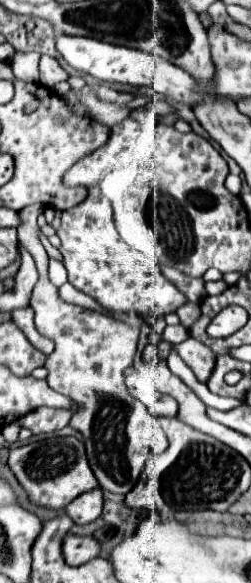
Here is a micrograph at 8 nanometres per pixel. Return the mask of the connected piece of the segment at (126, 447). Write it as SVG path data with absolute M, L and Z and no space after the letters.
M29 205L21 209L17 233L19 243L31 251L39 271L39 281L31 297L35 327L41 335L51 337L55 343L55 351L45 361L45 369L49 371L49 387L79 403L79 411L73 411L69 425L81 431L85 437L87 459L99 481L99 487L111 493L127 495L127 491L135 487L149 457L149 447L143 441L145 425L157 423L147 407L135 399L125 385L125 369L133 365L137 351L137 331L119 319L59 299L47 277L49 257L39 239L41 229L37 225L37 217L41 213L41 205Z

